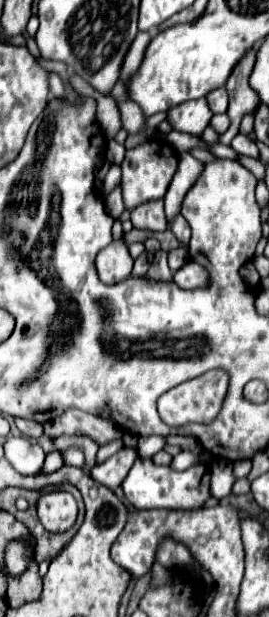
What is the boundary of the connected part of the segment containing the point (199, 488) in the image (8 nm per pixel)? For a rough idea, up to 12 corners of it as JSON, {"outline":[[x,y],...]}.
{"outline":[[137,455],[122,483],[136,509],[194,509],[210,471],[158,467]]}

